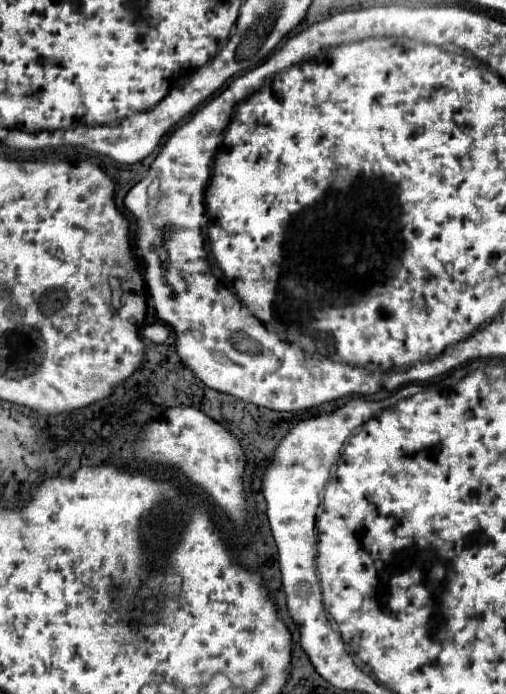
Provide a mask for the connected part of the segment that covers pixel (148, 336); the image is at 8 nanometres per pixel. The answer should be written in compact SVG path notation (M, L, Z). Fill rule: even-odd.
M148 324L148 326L142 328L140 334L142 334L144 340L150 340L150 342L154 342L154 344L164 344L164 342L168 340L170 330L168 330L168 326L164 326L164 324Z

